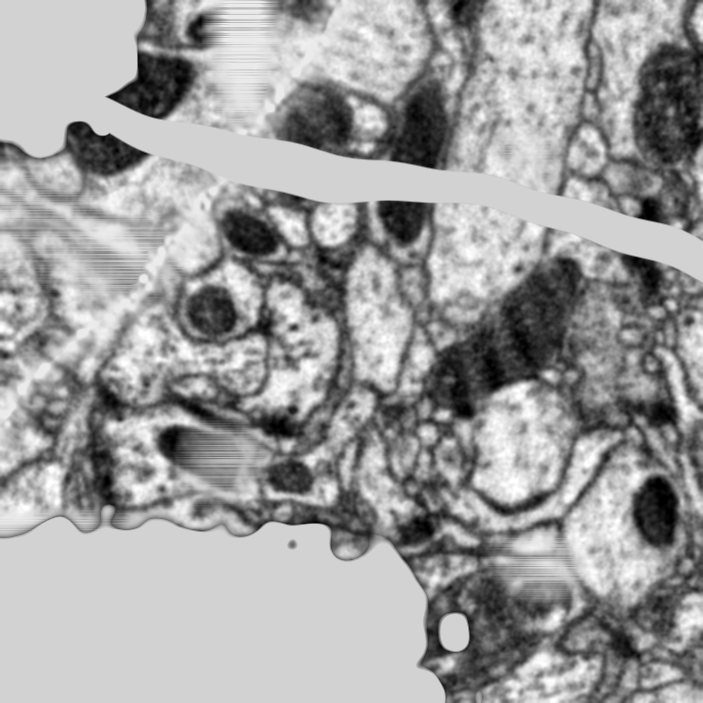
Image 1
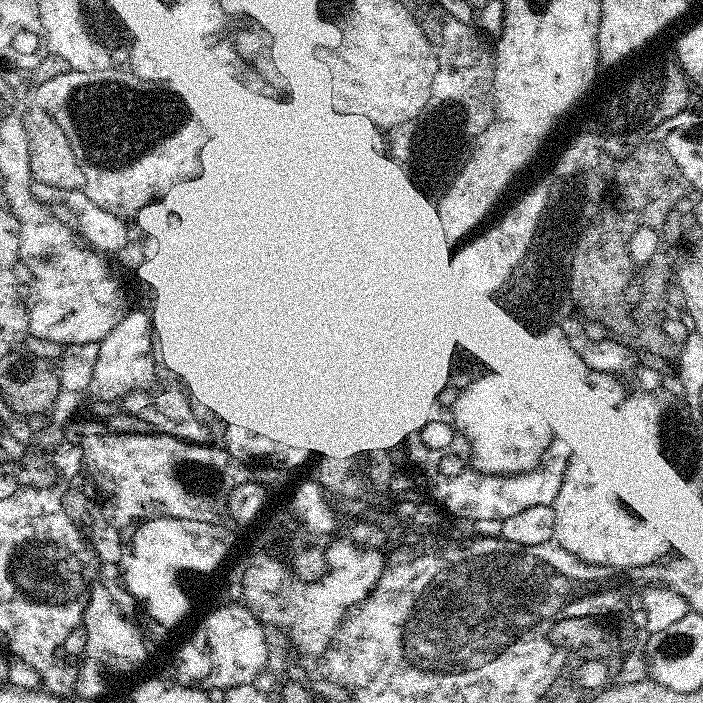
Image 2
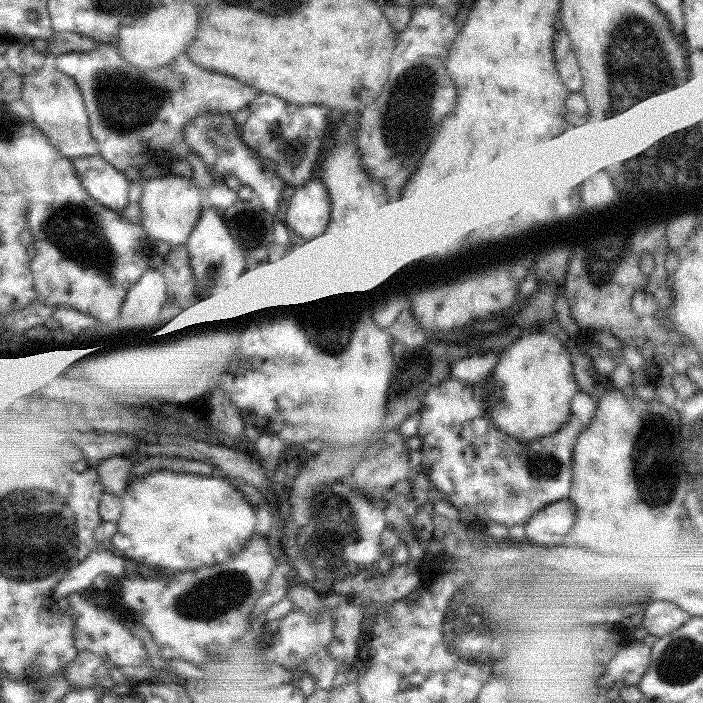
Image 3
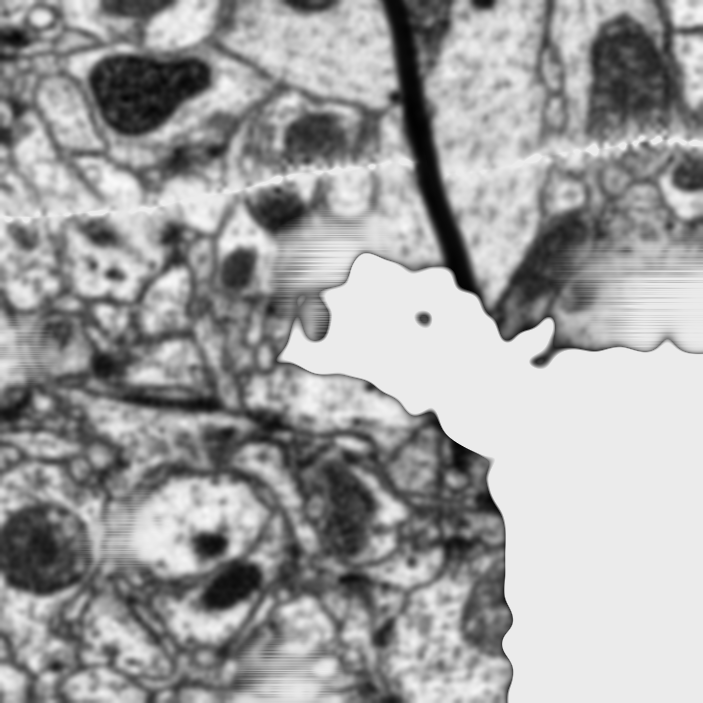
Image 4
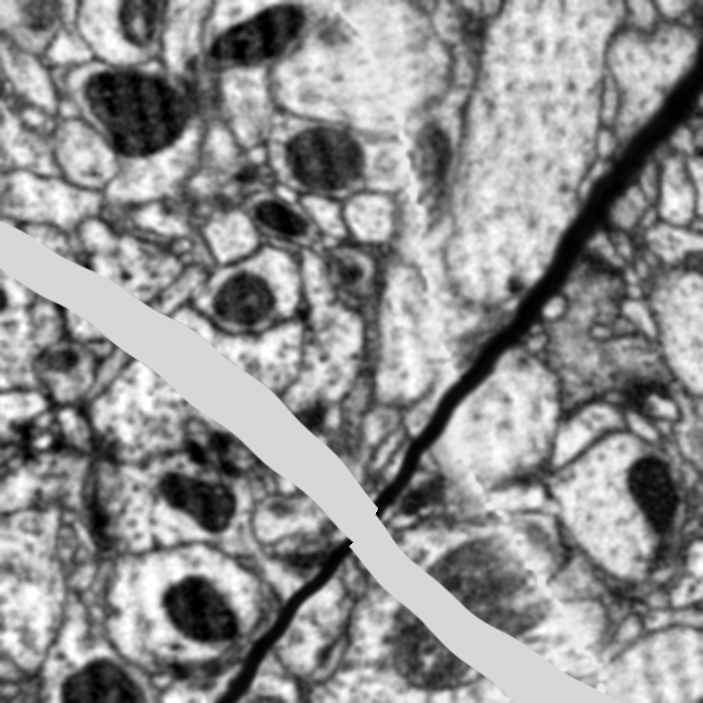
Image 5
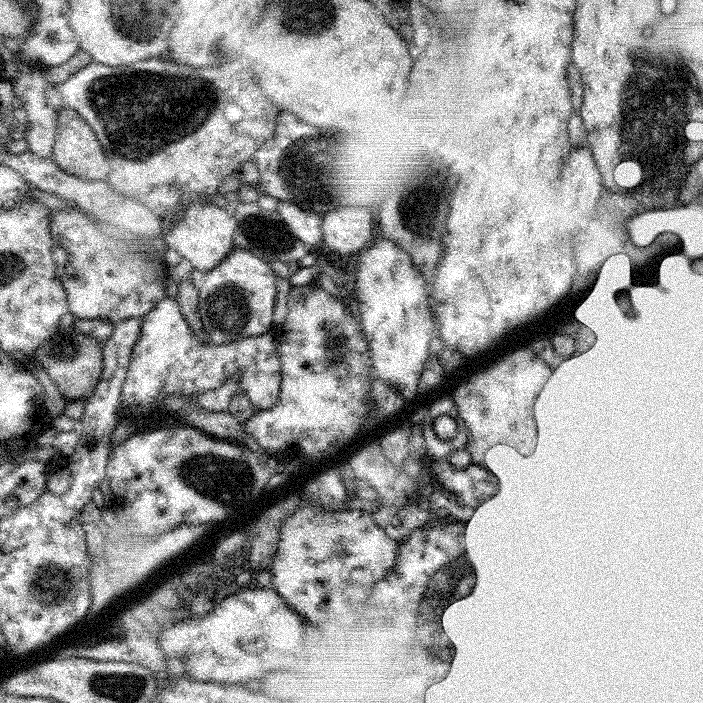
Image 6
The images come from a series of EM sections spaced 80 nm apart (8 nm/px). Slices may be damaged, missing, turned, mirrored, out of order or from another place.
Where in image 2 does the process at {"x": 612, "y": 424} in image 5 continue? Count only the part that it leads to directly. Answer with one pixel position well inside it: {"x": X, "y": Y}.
{"x": 475, "y": 495}

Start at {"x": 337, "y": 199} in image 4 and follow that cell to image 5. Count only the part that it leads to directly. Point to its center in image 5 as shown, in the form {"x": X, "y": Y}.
{"x": 369, "y": 217}

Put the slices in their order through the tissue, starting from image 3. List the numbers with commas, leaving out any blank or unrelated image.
3, 4, 2, 6, 1, 5

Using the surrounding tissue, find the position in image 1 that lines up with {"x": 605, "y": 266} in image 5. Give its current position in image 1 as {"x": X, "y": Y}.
{"x": 633, "y": 310}

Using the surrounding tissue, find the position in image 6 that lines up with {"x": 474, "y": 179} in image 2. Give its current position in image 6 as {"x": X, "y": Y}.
{"x": 466, "y": 194}

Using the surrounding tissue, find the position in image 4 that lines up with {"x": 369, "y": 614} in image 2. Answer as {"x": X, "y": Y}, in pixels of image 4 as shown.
{"x": 428, "y": 596}

